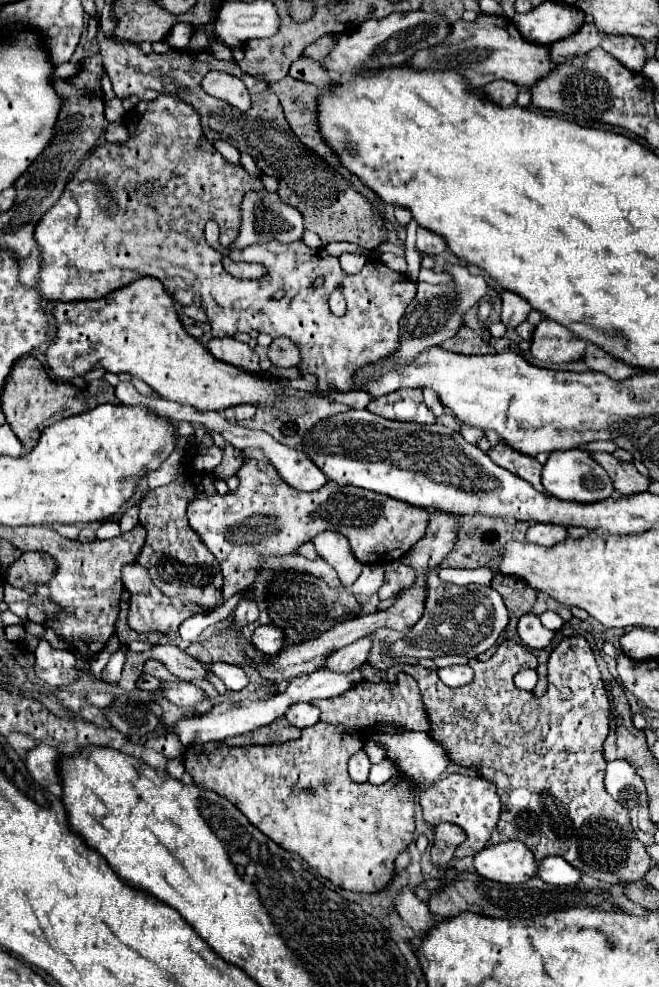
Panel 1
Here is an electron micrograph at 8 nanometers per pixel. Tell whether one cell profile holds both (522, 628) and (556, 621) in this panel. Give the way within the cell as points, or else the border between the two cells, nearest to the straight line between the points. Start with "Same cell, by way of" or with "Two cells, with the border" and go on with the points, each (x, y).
Two cells, with the border (539, 616), (541, 623), (547, 629), (556, 632)

